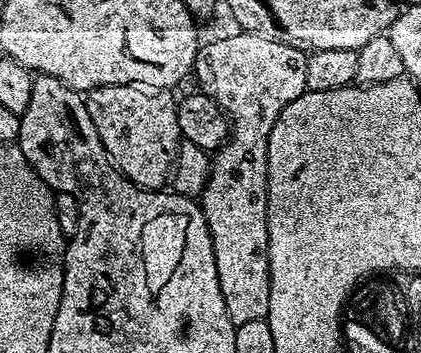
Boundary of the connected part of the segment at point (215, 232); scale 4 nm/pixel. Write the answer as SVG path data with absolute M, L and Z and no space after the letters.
M235 31L234 36L221 36L210 44L202 43L197 50L192 75L197 76L196 87L204 92L229 115L233 129L229 141L212 157L209 181L205 183L199 203L211 230L211 242L215 250L215 270L219 270L219 286L223 290L223 302L227 302L227 314L236 326L243 322L255 322L268 317L271 294L269 293L269 231L267 230L267 202L269 201L269 135L283 110L295 102L307 90L306 53L286 42L263 34Z

